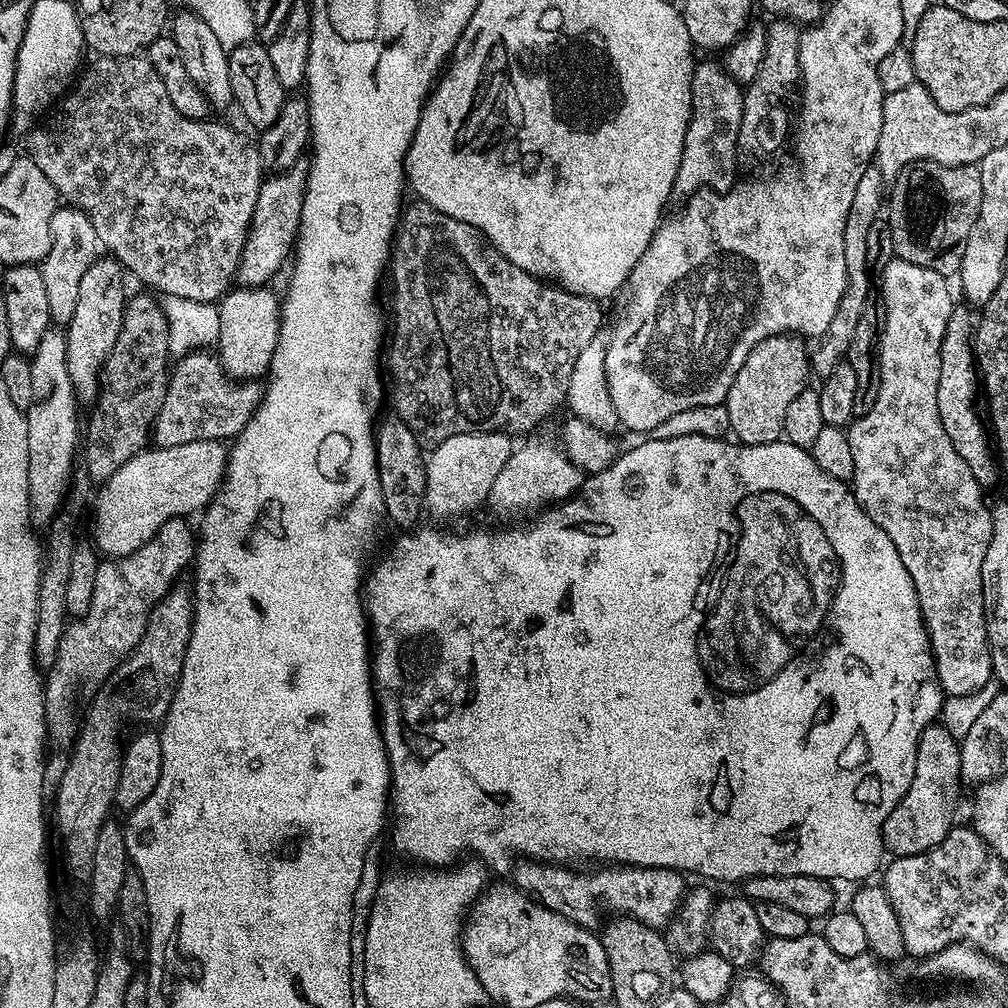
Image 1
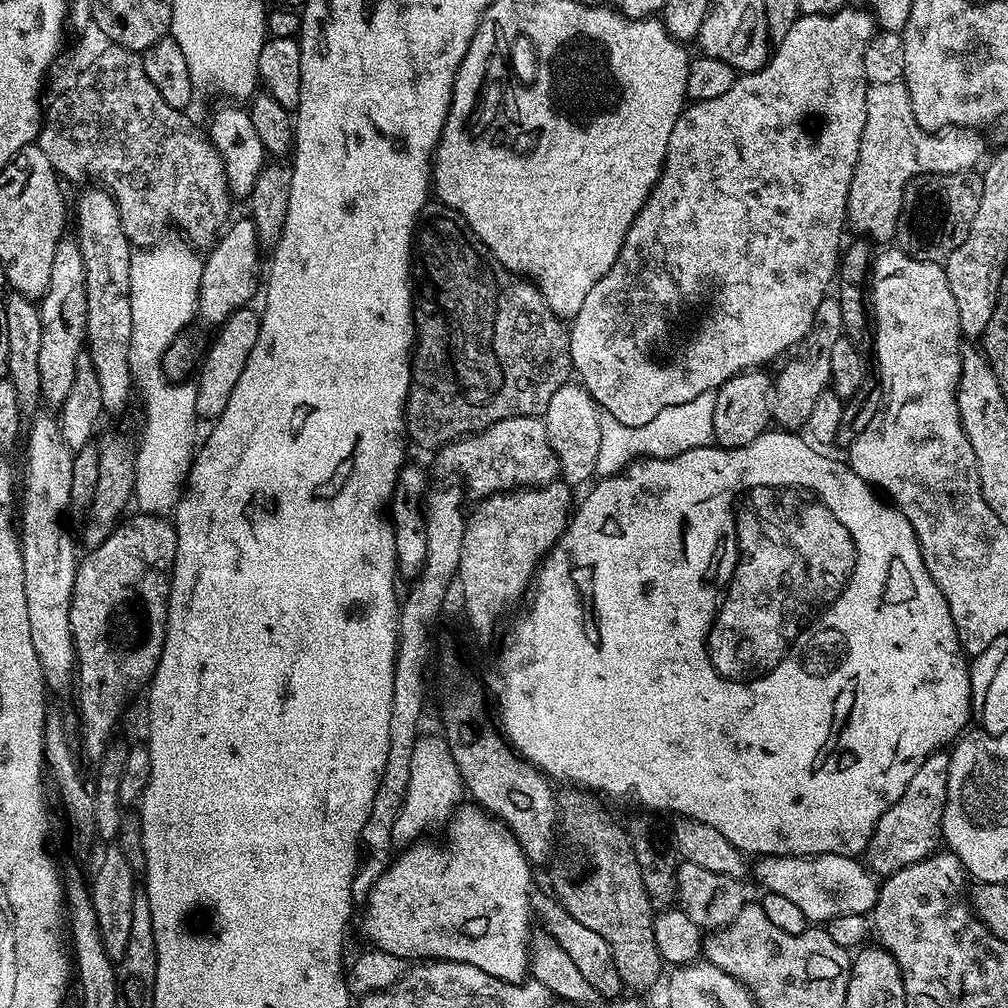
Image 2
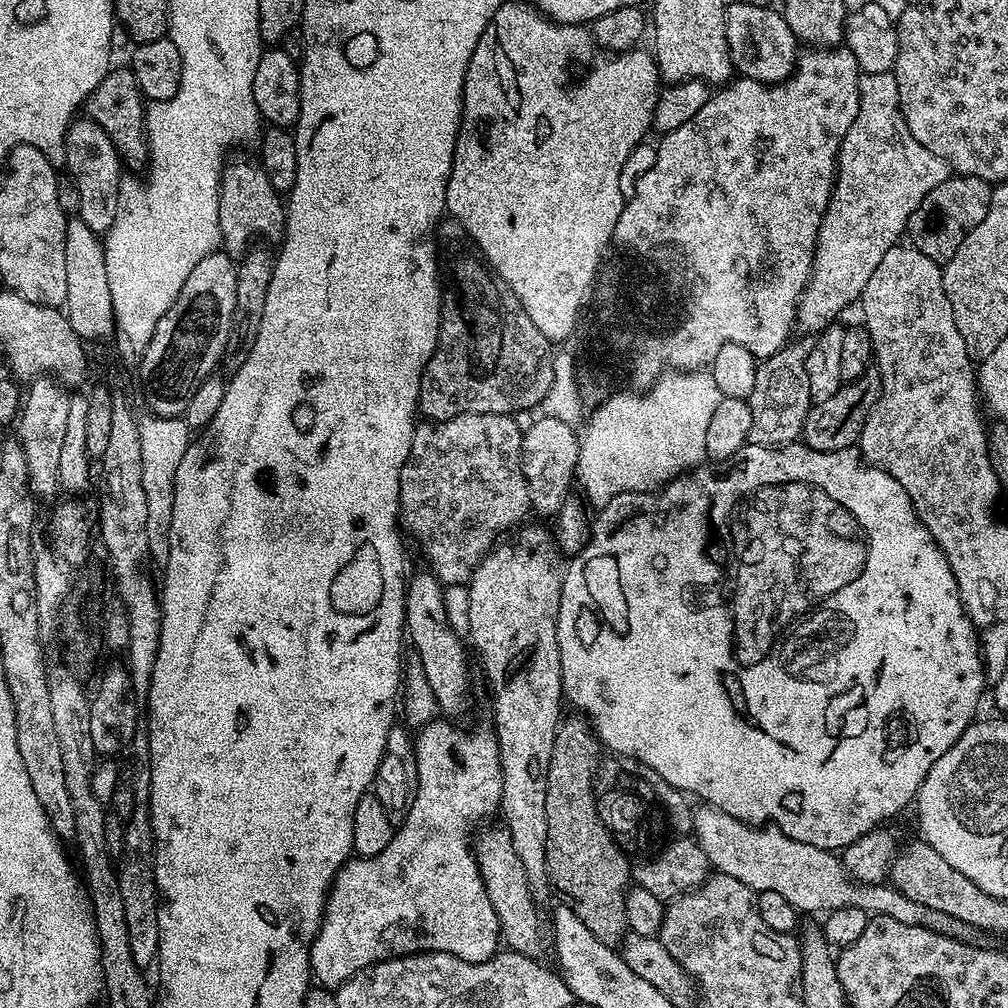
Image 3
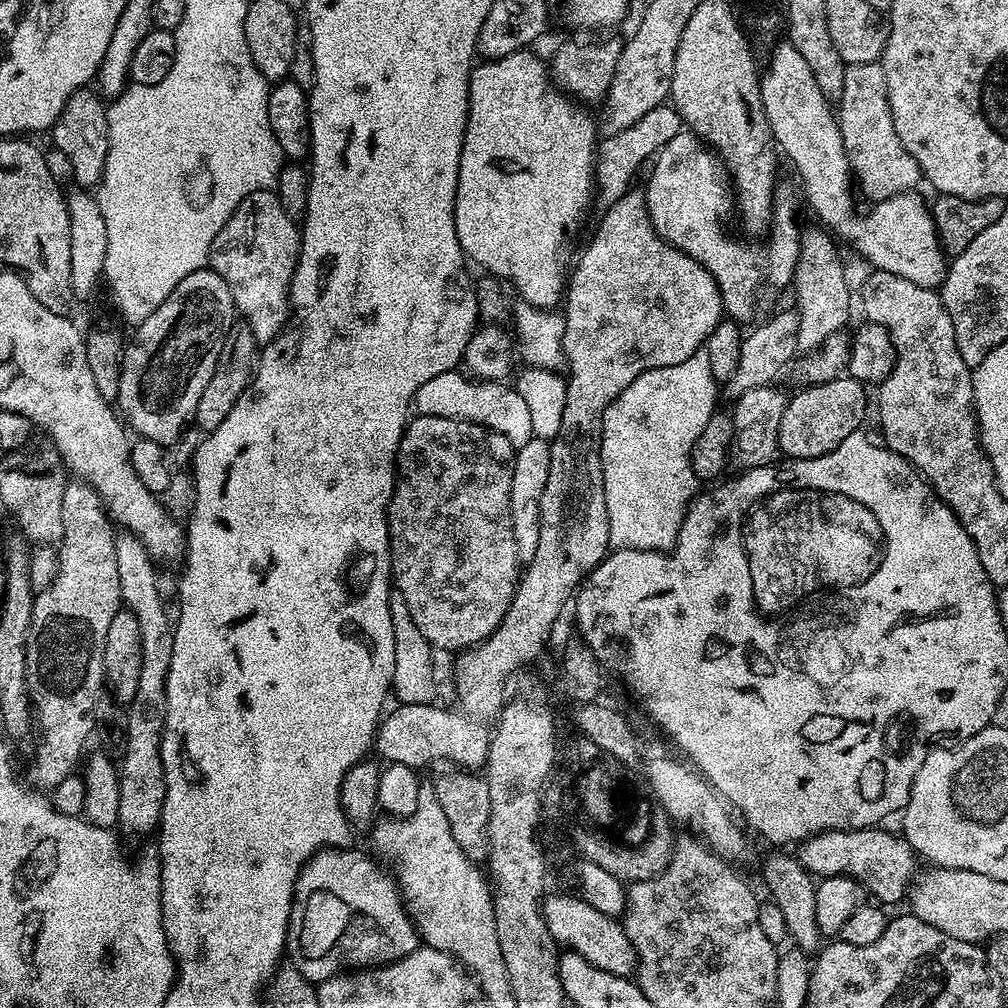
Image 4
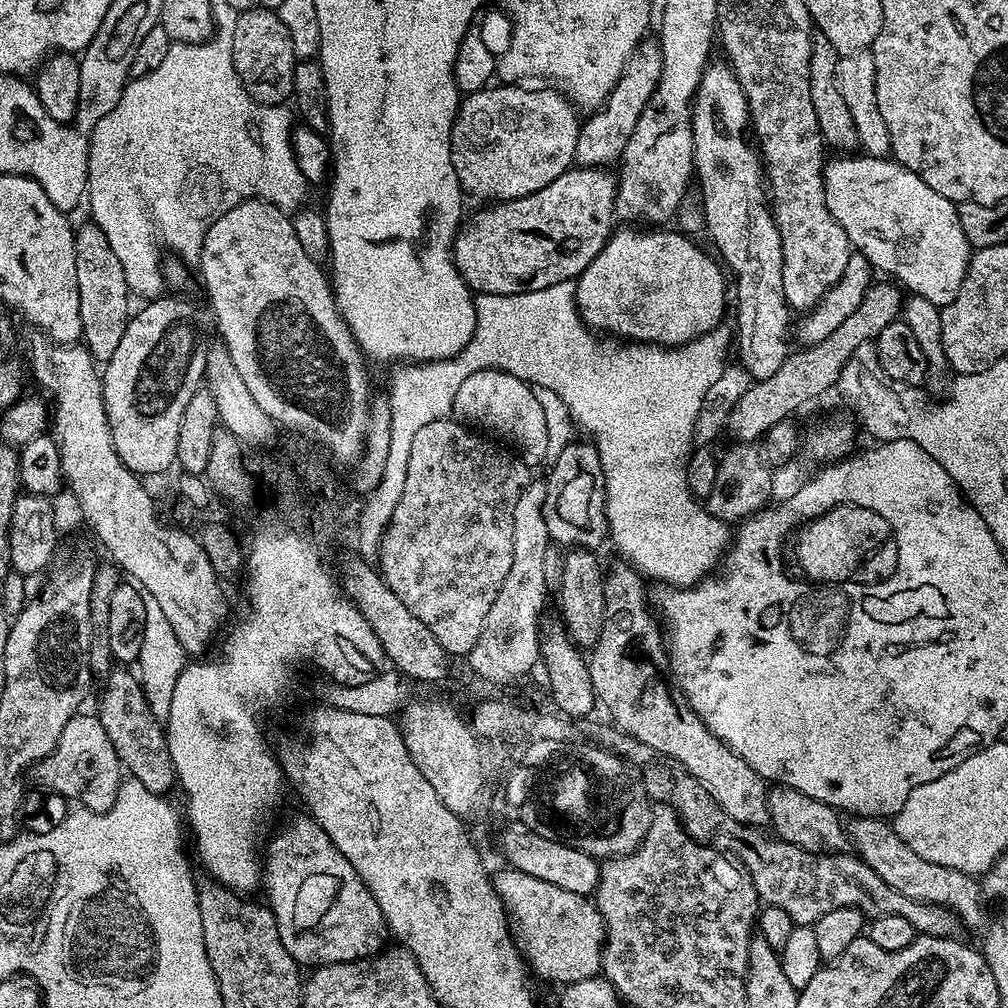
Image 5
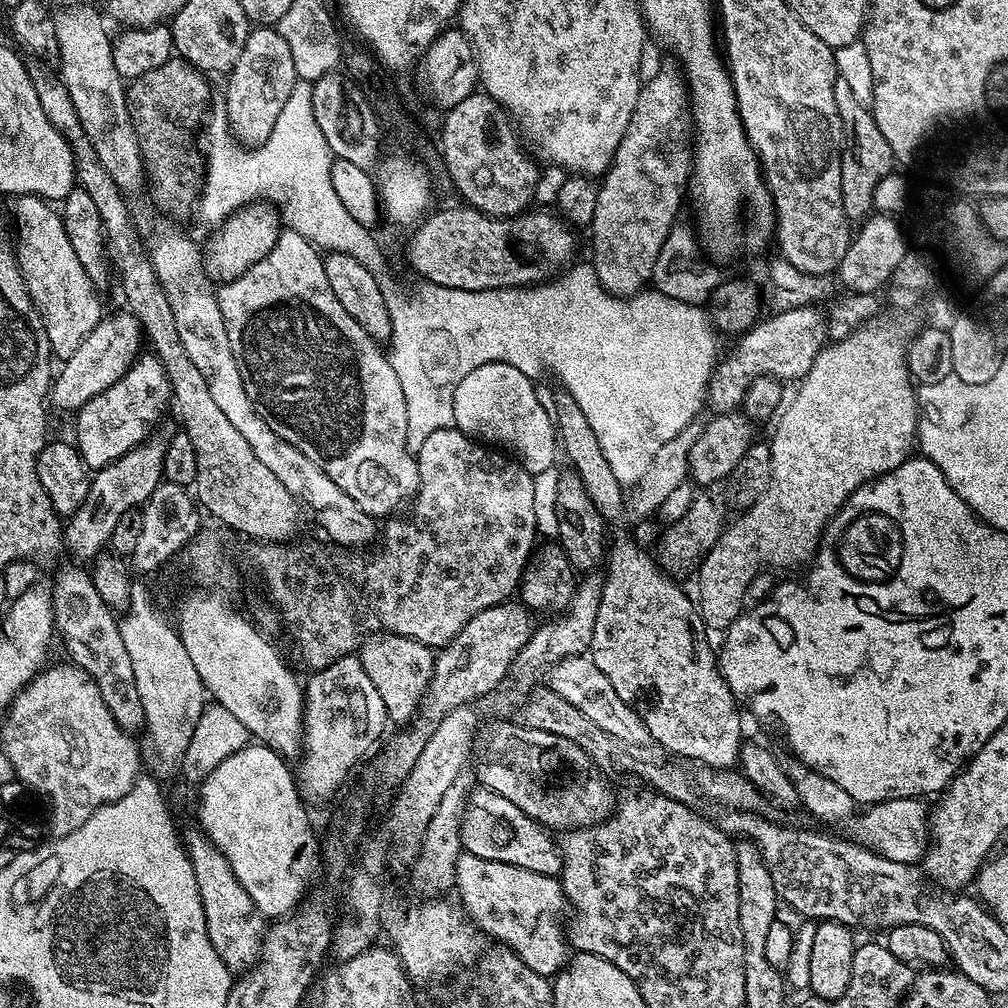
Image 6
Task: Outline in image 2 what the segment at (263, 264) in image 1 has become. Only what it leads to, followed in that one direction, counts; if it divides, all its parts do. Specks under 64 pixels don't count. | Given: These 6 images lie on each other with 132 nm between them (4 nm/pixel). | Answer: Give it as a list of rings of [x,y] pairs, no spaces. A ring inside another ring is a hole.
[[[233,219],[203,257],[198,316],[208,324],[219,326],[236,309],[245,307],[256,292],[256,271],[260,268],[262,249],[256,241],[256,228],[251,219]]]

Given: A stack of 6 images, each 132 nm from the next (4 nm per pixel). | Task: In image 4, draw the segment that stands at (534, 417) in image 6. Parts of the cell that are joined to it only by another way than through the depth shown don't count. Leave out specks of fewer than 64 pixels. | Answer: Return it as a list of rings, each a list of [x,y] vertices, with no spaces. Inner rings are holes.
[[[460,370],[438,374],[430,378],[430,382],[422,382],[422,386],[418,386],[416,396],[412,400],[412,407],[417,416],[454,418],[471,424],[481,424],[483,428],[489,428],[506,437],[513,449],[526,446],[526,442],[534,439],[529,407],[526,406],[525,399],[516,392],[515,387],[504,382],[481,382],[478,379],[469,378]]]

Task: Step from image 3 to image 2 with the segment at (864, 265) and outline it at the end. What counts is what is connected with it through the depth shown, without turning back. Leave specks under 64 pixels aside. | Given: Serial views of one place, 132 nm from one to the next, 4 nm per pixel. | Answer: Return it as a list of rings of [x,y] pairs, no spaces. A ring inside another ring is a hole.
[[[904,83],[869,84],[866,90],[866,130],[862,130],[858,166],[850,182],[847,223],[851,227],[853,224],[860,231],[857,233],[869,241],[891,241],[896,235],[908,183],[915,176],[975,169],[975,164],[979,165],[985,159],[984,140],[980,135],[974,128],[950,127],[927,132],[914,118],[910,94]]]

